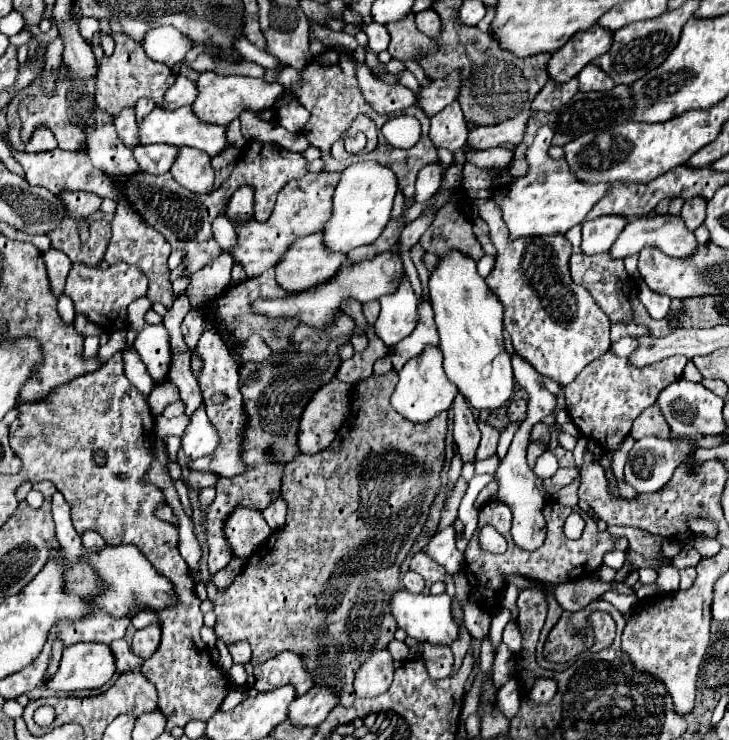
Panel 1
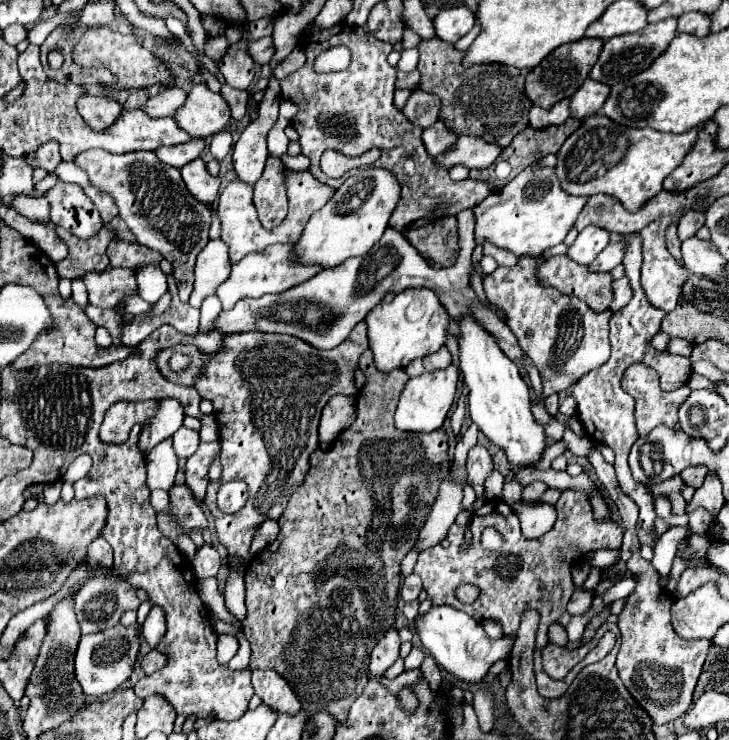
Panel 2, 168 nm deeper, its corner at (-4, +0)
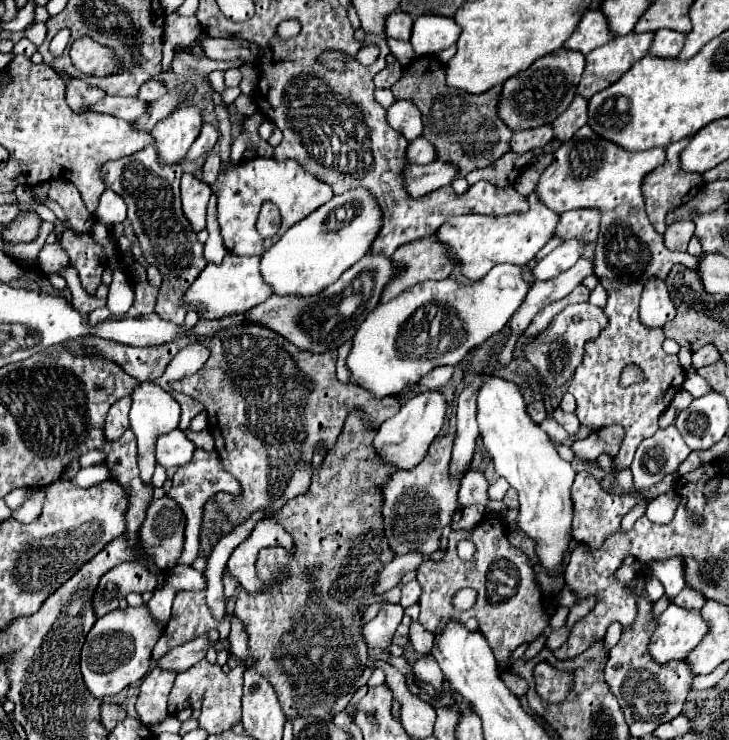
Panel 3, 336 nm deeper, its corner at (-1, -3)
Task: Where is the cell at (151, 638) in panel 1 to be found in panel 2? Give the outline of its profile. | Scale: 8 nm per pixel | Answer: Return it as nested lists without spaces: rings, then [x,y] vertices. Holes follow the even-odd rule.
[[[153,606],[151,612],[149,612],[149,616],[145,618],[143,630],[141,630],[143,638],[149,642],[151,648],[155,648],[159,644],[159,640],[165,634],[165,628],[167,628],[167,624],[165,624],[165,612],[163,612],[163,608]]]

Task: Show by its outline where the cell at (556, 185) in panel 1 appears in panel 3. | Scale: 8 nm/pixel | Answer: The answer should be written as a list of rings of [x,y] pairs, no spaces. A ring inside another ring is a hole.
[[[538,193],[526,195],[526,201],[528,201],[528,211],[522,211],[522,213],[502,215],[502,217],[470,213],[470,215],[452,217],[438,229],[438,239],[442,243],[448,243],[454,249],[454,255],[462,263],[462,273],[468,279],[472,277],[472,281],[478,281],[494,265],[500,265],[500,263],[526,265],[554,237],[560,215],[556,211],[550,211],[540,201]]]

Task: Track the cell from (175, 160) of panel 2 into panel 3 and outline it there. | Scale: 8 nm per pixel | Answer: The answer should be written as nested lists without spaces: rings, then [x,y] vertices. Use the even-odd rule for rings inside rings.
[[[204,123],[202,133],[200,133],[200,135],[198,135],[198,139],[194,141],[194,145],[188,149],[188,153],[186,153],[186,157],[184,157],[184,159],[196,161],[198,157],[204,157],[202,153],[212,151],[212,147],[216,145],[216,141],[218,141],[218,129],[216,129],[216,127],[212,127],[212,125],[208,125],[208,123]]]

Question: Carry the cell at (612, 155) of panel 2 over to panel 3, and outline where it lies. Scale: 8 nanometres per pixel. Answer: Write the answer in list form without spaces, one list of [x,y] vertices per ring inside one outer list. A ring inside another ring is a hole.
[[[588,125],[580,127],[574,137],[558,151],[554,151],[550,167],[542,173],[536,191],[552,211],[564,213],[580,207],[602,209],[602,227],[596,241],[594,273],[608,291],[608,325],[590,347],[586,359],[574,373],[568,391],[574,395],[578,407],[576,415],[582,425],[600,431],[610,425],[624,427],[624,439],[614,463],[618,471],[628,469],[638,443],[658,429],[658,419],[670,405],[672,397],[682,389],[686,371],[678,363],[676,355],[662,351],[664,331],[646,327],[638,317],[638,301],[648,277],[658,275],[666,279],[674,263],[682,263],[690,269],[696,267],[696,257],[690,253],[668,251],[664,239],[652,227],[646,215],[646,199],[642,195],[642,183],[650,171],[666,161],[666,149],[652,147],[644,151],[628,151],[616,143],[594,133]],[[626,363],[638,363],[646,375],[646,383],[622,389],[618,375]]]

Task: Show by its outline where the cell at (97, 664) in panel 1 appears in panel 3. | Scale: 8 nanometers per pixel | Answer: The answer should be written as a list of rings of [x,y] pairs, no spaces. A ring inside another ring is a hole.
[[[142,605],[138,609],[128,607],[126,611],[118,609],[110,615],[104,615],[94,623],[90,633],[86,635],[82,653],[80,653],[80,667],[82,677],[88,687],[88,691],[98,697],[112,697],[120,693],[124,687],[140,681],[146,671],[150,669],[150,655],[152,647],[162,635],[162,629],[150,619],[148,607]]]

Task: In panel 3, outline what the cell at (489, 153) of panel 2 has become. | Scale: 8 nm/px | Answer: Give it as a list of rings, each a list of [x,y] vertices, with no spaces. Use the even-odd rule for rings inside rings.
[[[440,159],[428,163],[428,165],[408,165],[406,175],[406,191],[412,197],[422,197],[430,191],[436,191],[440,187],[450,185],[458,177],[458,167],[454,163],[444,163]]]

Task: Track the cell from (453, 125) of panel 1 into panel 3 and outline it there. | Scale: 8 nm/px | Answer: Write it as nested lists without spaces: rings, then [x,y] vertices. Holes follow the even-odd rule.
[[[420,135],[418,139],[414,139],[410,143],[410,147],[408,147],[408,161],[410,163],[426,165],[426,163],[430,163],[434,159],[436,159],[436,149],[434,149],[434,145],[426,137]]]

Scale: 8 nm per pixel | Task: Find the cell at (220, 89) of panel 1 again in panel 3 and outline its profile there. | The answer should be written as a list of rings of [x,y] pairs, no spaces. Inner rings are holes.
[[[196,105],[178,107],[172,115],[158,121],[152,129],[156,149],[164,163],[182,163],[186,151],[202,129],[202,111]]]

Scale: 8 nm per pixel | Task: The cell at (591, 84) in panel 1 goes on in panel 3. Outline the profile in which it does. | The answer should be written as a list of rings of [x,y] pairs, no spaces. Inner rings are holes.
[[[576,95],[570,107],[552,123],[554,127],[554,137],[564,141],[570,141],[572,135],[588,123],[588,99],[582,95]]]

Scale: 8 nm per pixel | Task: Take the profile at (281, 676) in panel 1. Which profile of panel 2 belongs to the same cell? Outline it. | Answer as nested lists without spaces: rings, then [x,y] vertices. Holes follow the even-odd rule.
[[[253,670],[251,684],[261,702],[271,710],[291,716],[301,710],[301,704],[291,686],[285,680],[281,680],[281,676],[273,670]]]

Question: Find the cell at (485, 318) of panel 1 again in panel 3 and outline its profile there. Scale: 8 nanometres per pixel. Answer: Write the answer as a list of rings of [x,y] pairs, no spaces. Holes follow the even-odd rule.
[[[486,375],[478,389],[478,427],[486,451],[498,475],[502,475],[520,497],[518,527],[538,541],[538,557],[546,569],[556,569],[570,541],[572,501],[570,487],[576,471],[556,453],[550,437],[530,419],[520,387],[498,375]]]

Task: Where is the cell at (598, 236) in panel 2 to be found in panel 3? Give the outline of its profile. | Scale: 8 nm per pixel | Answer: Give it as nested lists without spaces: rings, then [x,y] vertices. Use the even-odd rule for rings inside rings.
[[[580,239],[564,241],[550,255],[546,255],[542,261],[538,261],[538,265],[532,269],[534,277],[536,279],[552,279],[552,277],[564,273],[582,257],[582,251],[586,249],[586,245],[588,243],[584,243]]]

